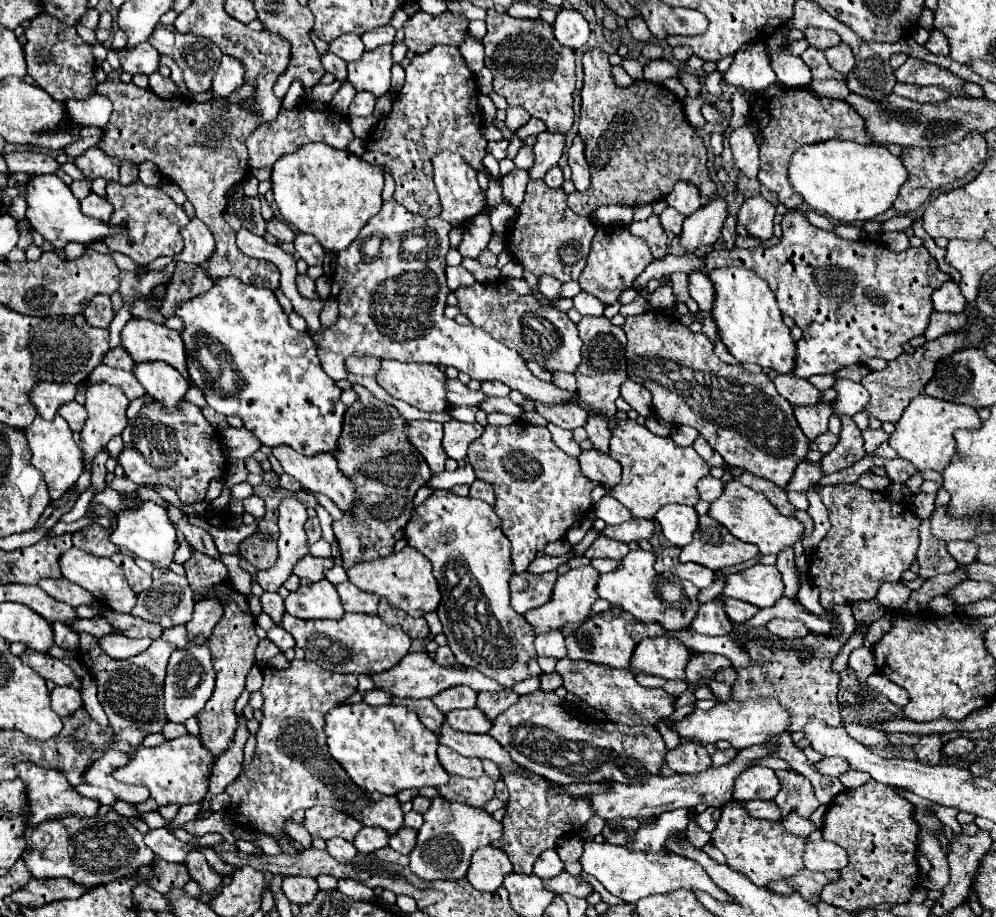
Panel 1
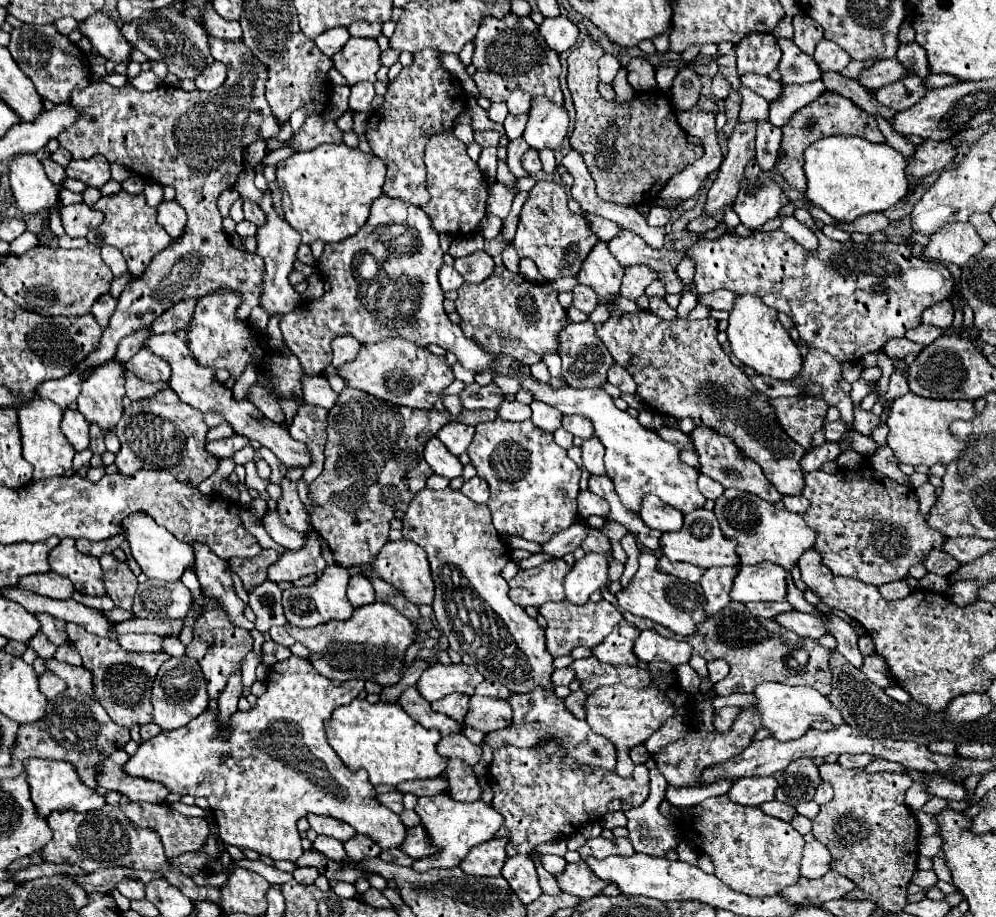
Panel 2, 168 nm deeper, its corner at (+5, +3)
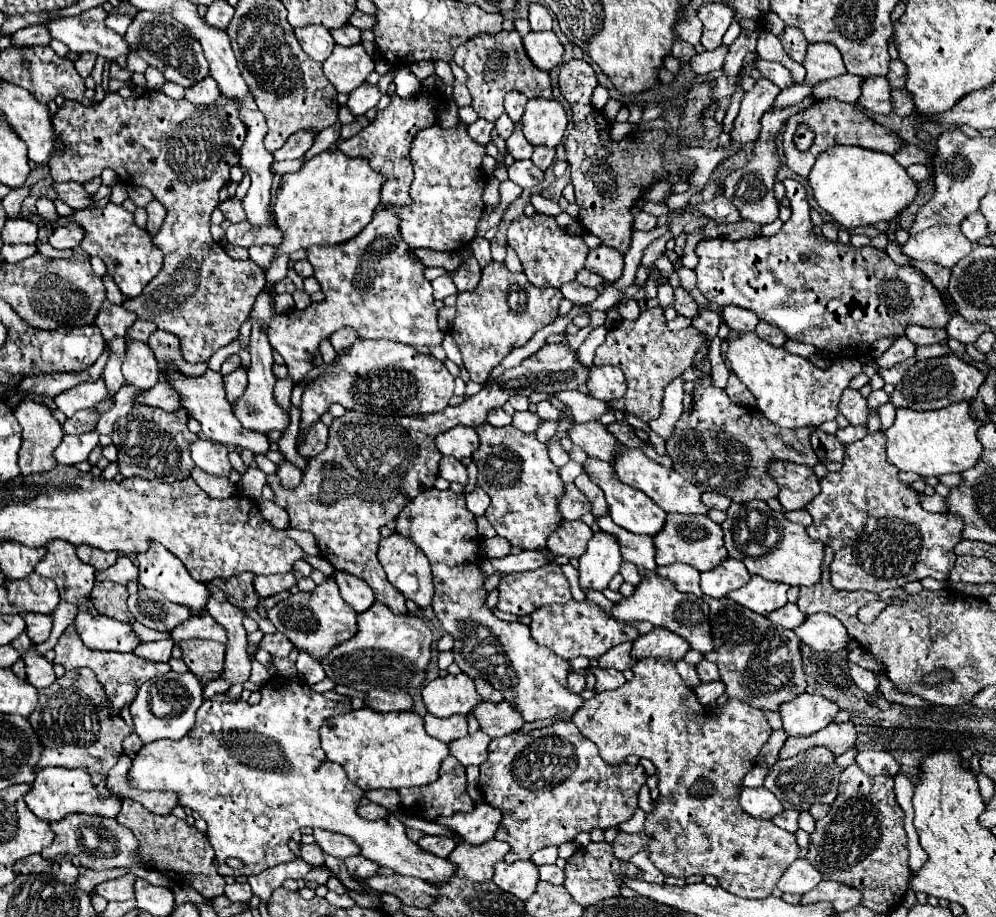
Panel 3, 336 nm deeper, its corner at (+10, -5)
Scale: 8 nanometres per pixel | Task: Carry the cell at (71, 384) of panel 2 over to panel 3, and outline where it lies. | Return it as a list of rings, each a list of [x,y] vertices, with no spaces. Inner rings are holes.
[[[98,378],[96,382],[86,382],[80,384],[76,388],[70,388],[62,394],[58,394],[54,400],[58,404],[58,408],[64,412],[66,418],[72,418],[74,412],[82,410],[82,408],[92,408],[98,402],[102,402],[104,398],[108,398],[108,390],[102,378]]]

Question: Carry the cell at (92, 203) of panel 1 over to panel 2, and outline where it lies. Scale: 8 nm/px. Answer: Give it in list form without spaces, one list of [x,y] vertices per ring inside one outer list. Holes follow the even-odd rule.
[[[79,202],[73,206],[63,206],[61,220],[67,236],[81,238],[87,236],[91,228],[97,228],[103,222],[103,212],[87,206],[85,202]]]

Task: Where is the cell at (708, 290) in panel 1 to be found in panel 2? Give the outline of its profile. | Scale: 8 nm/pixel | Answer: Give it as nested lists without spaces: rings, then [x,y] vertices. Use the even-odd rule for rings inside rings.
[[[717,290],[709,294],[699,294],[699,304],[711,308],[711,310],[731,310],[731,304],[737,294],[729,290]]]

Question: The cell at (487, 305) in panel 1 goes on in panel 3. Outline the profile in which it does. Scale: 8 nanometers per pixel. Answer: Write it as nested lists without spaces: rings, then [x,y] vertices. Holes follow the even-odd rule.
[[[490,262],[482,268],[482,278],[472,292],[458,294],[456,320],[452,324],[452,338],[456,340],[462,362],[470,374],[470,380],[484,384],[506,354],[512,348],[524,346],[538,330],[554,322],[562,292],[558,288],[536,288],[528,282],[524,272],[510,272],[500,262]]]

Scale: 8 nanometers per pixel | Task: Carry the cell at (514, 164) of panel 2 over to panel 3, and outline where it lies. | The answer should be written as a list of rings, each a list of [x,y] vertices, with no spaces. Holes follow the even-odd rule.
[[[516,122],[516,128],[512,132],[512,136],[506,140],[506,148],[510,150],[510,156],[514,160],[528,160],[532,156],[532,144],[524,138],[522,134],[522,124]]]

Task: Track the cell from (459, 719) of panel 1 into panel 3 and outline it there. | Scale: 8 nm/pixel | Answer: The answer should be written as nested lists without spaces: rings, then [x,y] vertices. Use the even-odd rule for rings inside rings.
[[[506,700],[500,704],[482,702],[480,708],[476,708],[472,714],[478,718],[480,730],[484,730],[492,738],[518,732],[526,724],[518,710],[510,706]]]

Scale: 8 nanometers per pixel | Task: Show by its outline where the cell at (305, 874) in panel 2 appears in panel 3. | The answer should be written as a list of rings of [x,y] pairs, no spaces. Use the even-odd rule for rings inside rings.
[[[322,864],[322,866],[314,866],[314,868],[308,872],[308,876],[304,876],[304,882],[306,882],[306,886],[310,886],[310,888],[314,890],[314,888],[326,884],[328,878],[330,878],[330,872],[328,872],[326,866]]]

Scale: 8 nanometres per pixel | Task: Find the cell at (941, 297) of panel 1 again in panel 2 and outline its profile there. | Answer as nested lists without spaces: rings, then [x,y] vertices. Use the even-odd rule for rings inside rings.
[[[941,300],[939,304],[933,304],[923,312],[923,322],[947,330],[953,324],[953,314],[955,314],[953,304],[949,300]]]

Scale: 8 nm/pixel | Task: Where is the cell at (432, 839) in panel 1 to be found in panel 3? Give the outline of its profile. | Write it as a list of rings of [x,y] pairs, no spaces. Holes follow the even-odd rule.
[[[482,802],[482,804],[476,804],[472,812],[456,814],[454,818],[438,818],[438,824],[444,824],[456,830],[462,842],[482,844],[494,838],[500,818],[502,814],[498,812],[498,808]]]

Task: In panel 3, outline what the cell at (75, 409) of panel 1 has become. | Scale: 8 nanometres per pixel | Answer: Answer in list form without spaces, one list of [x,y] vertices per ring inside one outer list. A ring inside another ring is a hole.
[[[84,432],[78,436],[64,436],[60,446],[54,450],[54,458],[58,464],[76,466],[84,460],[88,460],[88,454],[98,446],[98,432]]]

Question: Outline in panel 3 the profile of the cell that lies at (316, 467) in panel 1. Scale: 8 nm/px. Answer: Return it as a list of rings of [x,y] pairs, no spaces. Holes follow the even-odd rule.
[[[168,368],[162,376],[182,396],[182,406],[188,410],[188,414],[202,424],[202,434],[206,438],[220,442],[224,446],[232,446],[232,448],[240,446],[254,454],[264,454],[270,450],[270,442],[266,436],[262,436],[258,432],[246,432],[246,428],[242,428],[242,424],[238,424],[238,420],[234,420],[234,414],[230,412],[230,402],[226,400],[222,374],[208,368],[206,374],[202,374],[198,378],[186,378],[186,376],[178,374],[174,368]]]

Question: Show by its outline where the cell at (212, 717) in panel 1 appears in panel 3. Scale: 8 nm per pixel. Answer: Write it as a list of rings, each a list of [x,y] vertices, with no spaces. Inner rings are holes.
[[[182,640],[182,660],[200,680],[214,680],[224,666],[224,644],[212,640]]]

